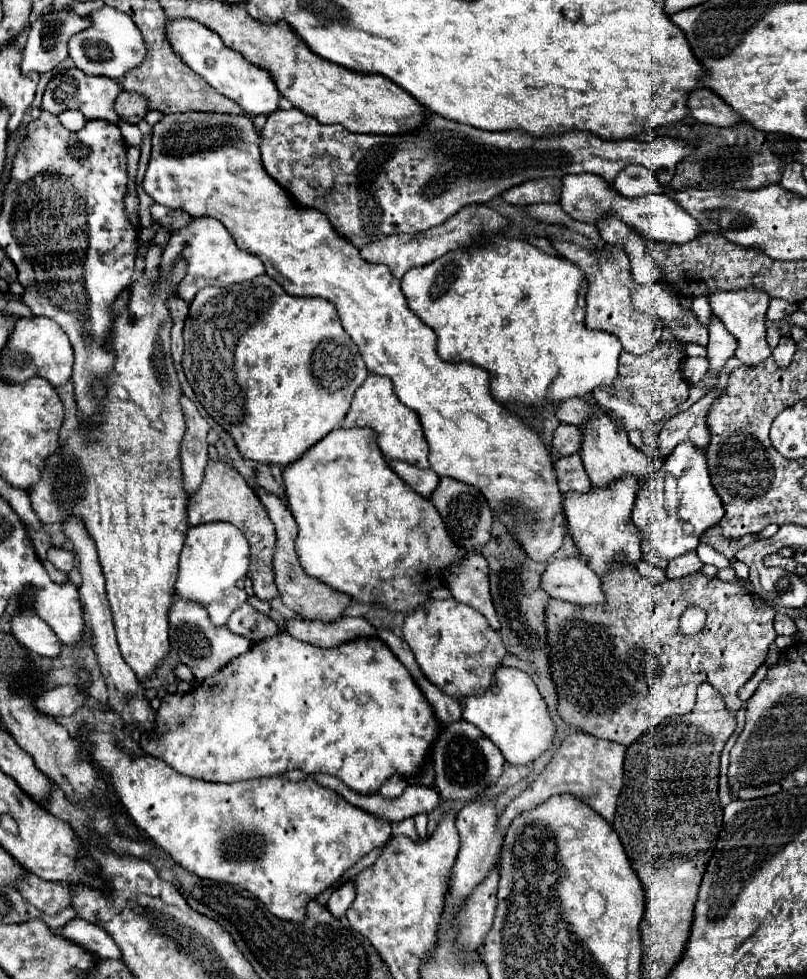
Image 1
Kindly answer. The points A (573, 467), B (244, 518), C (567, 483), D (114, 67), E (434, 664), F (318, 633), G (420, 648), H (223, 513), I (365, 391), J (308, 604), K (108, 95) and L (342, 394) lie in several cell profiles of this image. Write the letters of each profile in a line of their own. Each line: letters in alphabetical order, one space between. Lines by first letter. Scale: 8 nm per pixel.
A C
B H
D
E G
F
I
J
K
L

